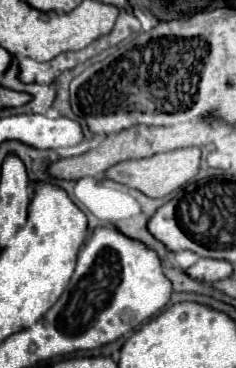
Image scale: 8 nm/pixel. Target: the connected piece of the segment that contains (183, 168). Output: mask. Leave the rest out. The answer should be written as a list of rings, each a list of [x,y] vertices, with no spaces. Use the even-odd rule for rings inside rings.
[[[196,146],[180,148],[180,150],[164,152],[164,154],[154,154],[150,158],[120,162],[120,164],[106,170],[106,178],[114,180],[114,182],[120,182],[128,188],[136,188],[136,190],[144,192],[150,198],[162,198],[162,196],[168,196],[170,192],[178,190],[178,186],[190,182],[198,174],[200,158],[202,158],[200,148],[196,148]]]

